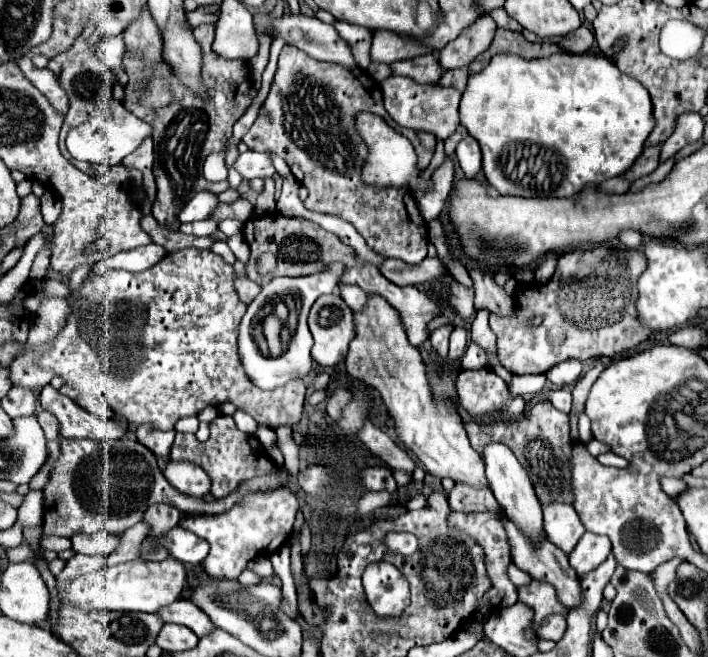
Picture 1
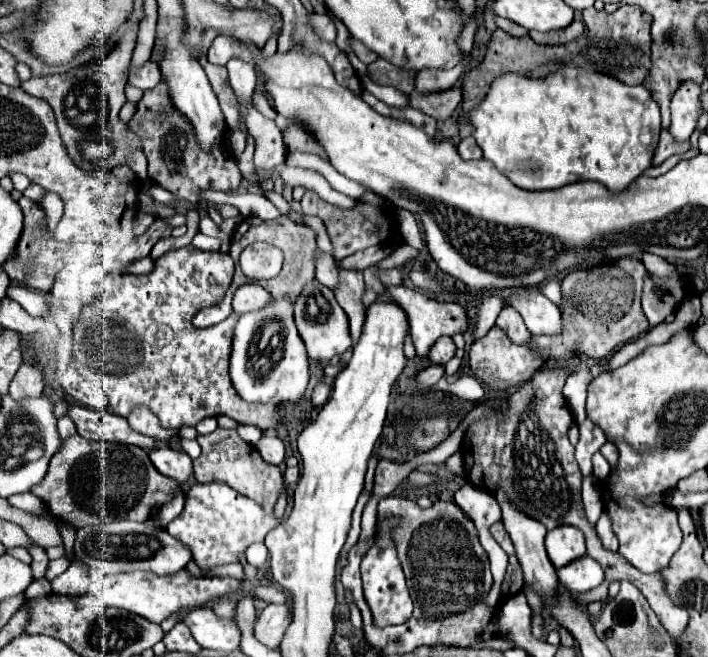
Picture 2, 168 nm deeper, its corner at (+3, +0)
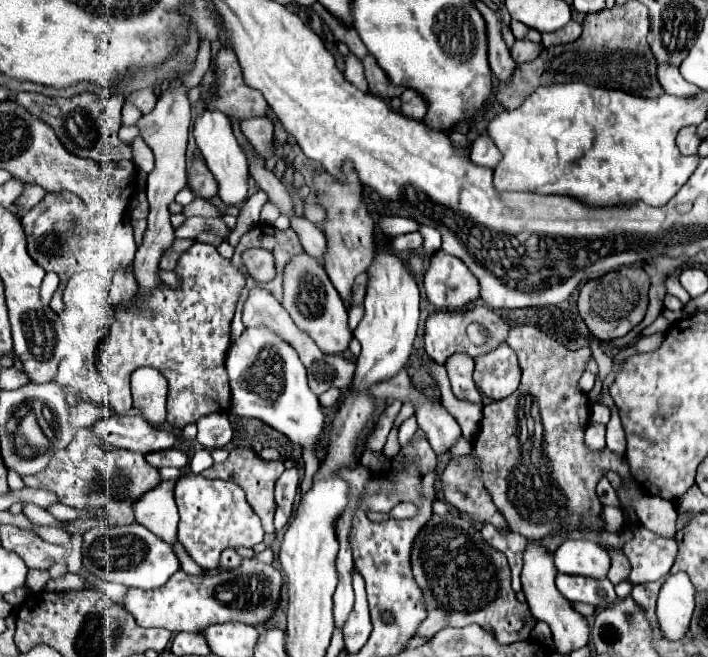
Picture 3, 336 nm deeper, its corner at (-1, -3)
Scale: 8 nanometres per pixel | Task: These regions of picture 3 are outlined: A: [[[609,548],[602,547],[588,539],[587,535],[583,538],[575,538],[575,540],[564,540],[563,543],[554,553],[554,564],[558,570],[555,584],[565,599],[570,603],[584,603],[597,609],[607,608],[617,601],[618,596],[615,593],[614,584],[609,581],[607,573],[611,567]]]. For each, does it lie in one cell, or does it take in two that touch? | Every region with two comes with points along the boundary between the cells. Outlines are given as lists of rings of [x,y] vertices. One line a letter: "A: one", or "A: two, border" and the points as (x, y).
A: two, border (558, 573), (583, 575), (595, 579), (605, 577)

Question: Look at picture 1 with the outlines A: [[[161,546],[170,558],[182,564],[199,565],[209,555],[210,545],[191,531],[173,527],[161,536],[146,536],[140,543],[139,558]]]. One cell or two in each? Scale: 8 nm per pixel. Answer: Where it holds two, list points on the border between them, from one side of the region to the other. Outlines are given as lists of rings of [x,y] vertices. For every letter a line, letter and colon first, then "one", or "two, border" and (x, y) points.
A: one

